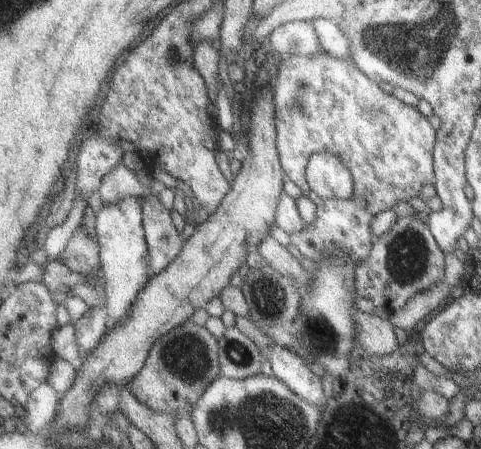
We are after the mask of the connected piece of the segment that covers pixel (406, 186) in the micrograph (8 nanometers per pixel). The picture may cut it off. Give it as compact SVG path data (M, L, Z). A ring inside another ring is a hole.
M320 50L311 57L302 55L283 56L273 72L271 103L273 104L273 129L277 157L283 178L294 182L302 197L315 205L315 217L307 229L289 236L292 251L300 257L316 263L323 251L341 251L354 265L368 256L375 238L370 233L370 220L382 210L392 209L396 202L419 197L424 184L433 184L433 162L431 150L435 141L435 130L426 117L415 107L404 105L392 94L384 93L378 85L364 76L350 61L343 61ZM314 153L332 153L349 169L351 193L347 199L323 199L316 196L306 184L304 169L308 157Z

